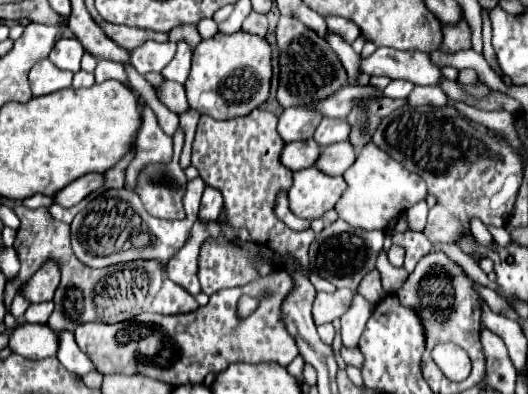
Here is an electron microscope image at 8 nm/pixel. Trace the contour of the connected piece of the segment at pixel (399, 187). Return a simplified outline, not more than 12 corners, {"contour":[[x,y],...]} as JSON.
{"contour":[[366,144],[344,172],[336,212],[386,230],[426,198],[426,182]]}

